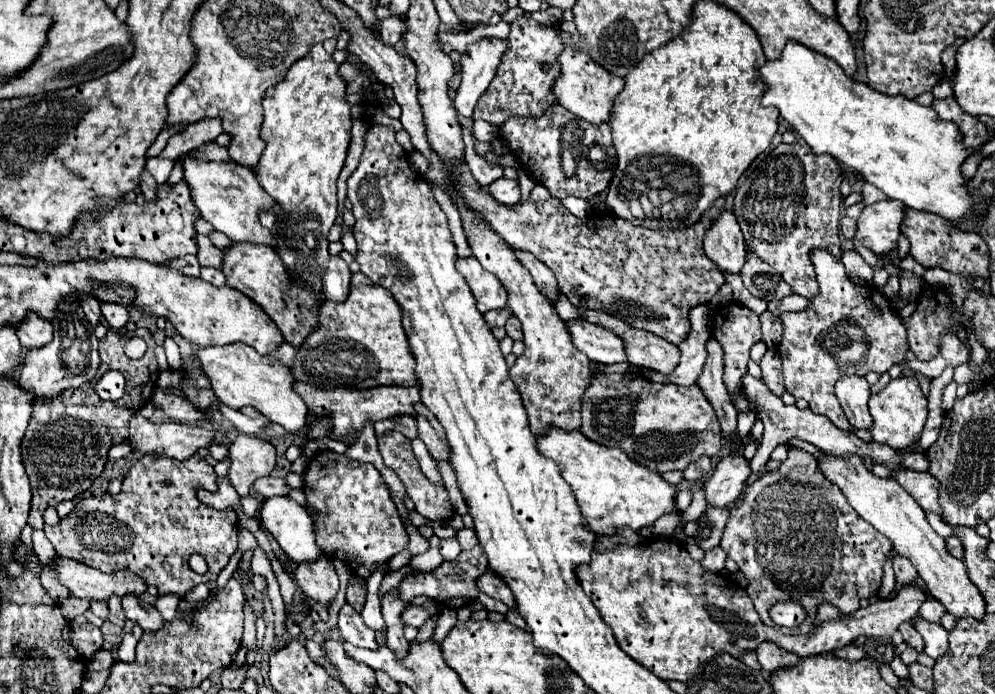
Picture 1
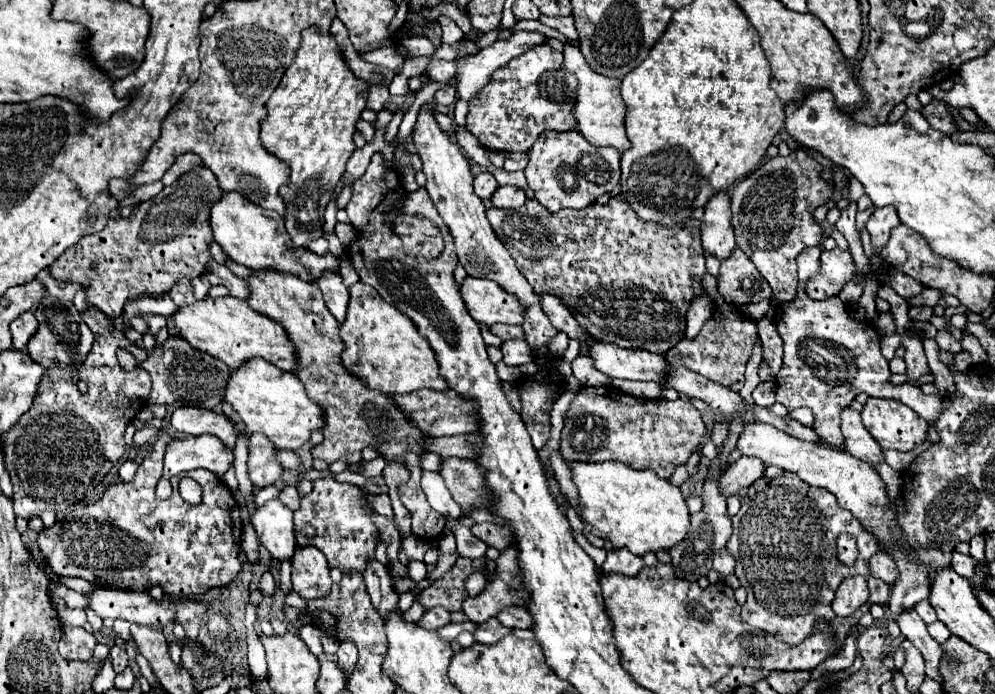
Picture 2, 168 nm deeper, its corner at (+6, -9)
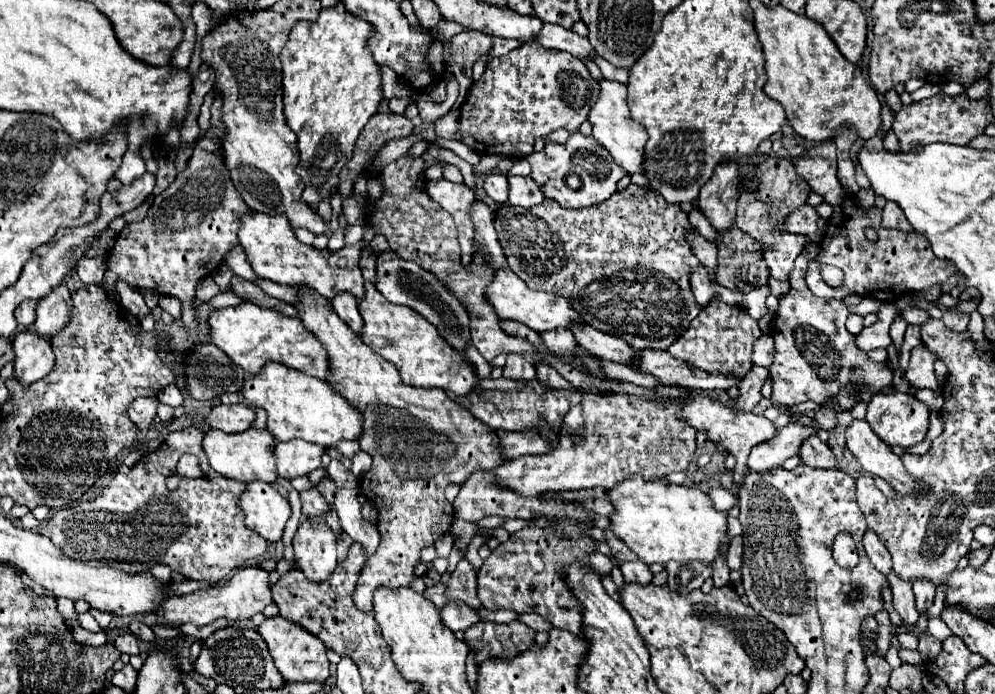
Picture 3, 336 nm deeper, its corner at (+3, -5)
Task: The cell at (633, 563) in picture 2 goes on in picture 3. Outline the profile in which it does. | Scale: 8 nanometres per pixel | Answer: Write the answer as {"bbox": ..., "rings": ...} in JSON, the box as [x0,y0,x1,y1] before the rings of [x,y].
{"bbox":[619,561,653,585],"rings":[[[625,561],[625,563],[621,563],[619,569],[627,583],[641,583],[641,585],[651,583],[653,573],[649,571],[649,567],[643,561]]]}

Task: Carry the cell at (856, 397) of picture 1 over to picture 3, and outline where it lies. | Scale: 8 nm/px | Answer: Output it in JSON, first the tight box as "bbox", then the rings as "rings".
{"bbox":[847,419,923,493],"rings":[[[855,419],[847,431],[847,449],[859,459],[861,467],[877,477],[883,477],[897,493],[911,493],[915,489],[923,489],[923,485],[915,483],[911,475],[905,471],[901,457],[891,451],[885,441],[875,437],[875,431],[869,429],[865,419]]]}

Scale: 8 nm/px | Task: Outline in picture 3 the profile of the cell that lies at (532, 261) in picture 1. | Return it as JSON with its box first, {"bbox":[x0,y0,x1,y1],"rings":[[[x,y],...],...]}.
{"bbox":[571,323,637,365],"rings":[[[587,323],[575,325],[575,329],[571,329],[571,333],[575,335],[575,341],[583,349],[587,349],[603,359],[609,359],[609,361],[615,361],[621,365],[627,365],[629,361],[637,359],[637,353],[625,341],[621,341],[619,337],[611,337],[609,333],[603,333]]]}

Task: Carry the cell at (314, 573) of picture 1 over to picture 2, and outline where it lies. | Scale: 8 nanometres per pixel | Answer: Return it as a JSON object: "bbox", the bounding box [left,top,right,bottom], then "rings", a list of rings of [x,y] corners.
{"bbox":[292,547,332,601],"rings":[[[296,547],[292,555],[292,587],[306,601],[328,595],[332,587],[330,567],[320,549]]]}

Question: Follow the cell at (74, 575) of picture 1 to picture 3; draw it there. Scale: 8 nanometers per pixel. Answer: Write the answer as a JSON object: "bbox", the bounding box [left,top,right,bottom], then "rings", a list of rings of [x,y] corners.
{"bbox":[155,567,271,627],"rings":[[[245,567],[235,571],[235,575],[227,583],[221,583],[219,587],[209,587],[209,589],[193,591],[189,595],[169,597],[163,605],[159,605],[159,609],[155,609],[155,615],[159,621],[165,621],[175,627],[185,623],[193,623],[201,627],[201,625],[213,623],[217,617],[227,617],[231,621],[249,619],[251,615],[263,611],[269,603],[271,603],[271,589],[269,589],[267,571],[259,567]]]}

